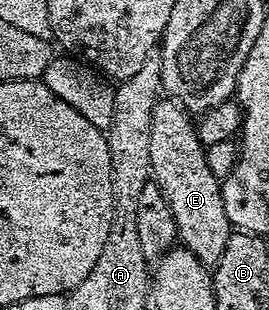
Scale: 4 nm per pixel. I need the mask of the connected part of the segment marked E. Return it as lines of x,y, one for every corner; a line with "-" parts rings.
159,99
151,112
151,165
153,184
160,187
164,199
174,216
174,222
178,228
178,241
200,259
207,267
217,265
220,255
224,255
224,247
228,245
228,239
232,232
232,226
228,215
224,211
224,199
219,177
210,170
206,163
204,146
198,138
198,130
191,114
173,99

